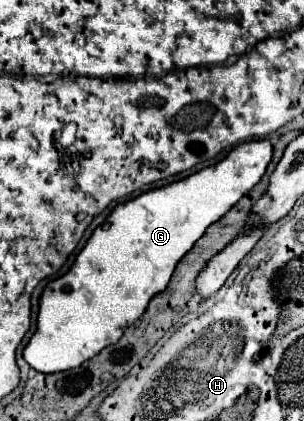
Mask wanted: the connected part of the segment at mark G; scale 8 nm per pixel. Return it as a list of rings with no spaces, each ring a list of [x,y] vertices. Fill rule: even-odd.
[[[251,140],[235,146],[221,162],[207,166],[183,180],[167,184],[163,188],[149,190],[125,204],[119,204],[109,218],[93,232],[85,248],[77,254],[77,264],[71,270],[49,282],[39,300],[37,332],[23,350],[25,362],[43,374],[63,372],[77,368],[85,360],[99,354],[105,346],[115,344],[127,326],[131,326],[147,308],[151,296],[163,292],[177,266],[177,262],[193,248],[193,244],[205,234],[205,230],[229,212],[233,204],[241,200],[265,174],[267,164],[273,158],[273,146],[269,140]]]

